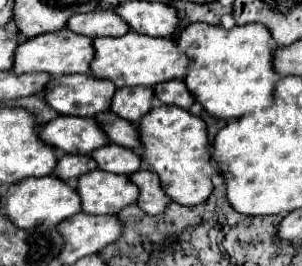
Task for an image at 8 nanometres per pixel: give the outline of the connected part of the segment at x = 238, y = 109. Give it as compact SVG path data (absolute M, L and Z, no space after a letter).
M191 23L181 31L177 45L191 57L183 83L209 115L217 119L237 119L249 111L265 109L273 101L273 87L279 75L273 71L273 43L269 31L259 23L231 29Z

